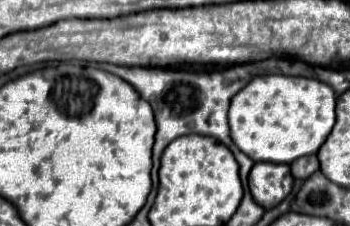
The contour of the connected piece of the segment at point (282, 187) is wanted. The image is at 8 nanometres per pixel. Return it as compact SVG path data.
M255 163L249 173L249 189L253 199L263 209L273 209L279 205L293 187L293 175L289 165L275 163Z

